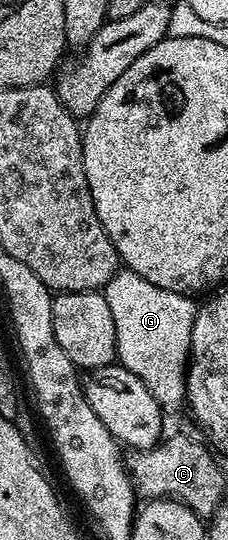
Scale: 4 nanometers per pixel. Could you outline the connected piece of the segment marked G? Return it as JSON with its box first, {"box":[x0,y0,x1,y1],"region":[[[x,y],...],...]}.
{"box":[102,269,198,416],"region":[[[121,269],[114,278],[104,286],[102,294],[106,297],[106,305],[110,305],[110,314],[114,316],[114,333],[116,334],[116,357],[119,366],[130,369],[134,377],[138,377],[154,393],[154,401],[158,401],[165,416],[176,415],[186,403],[186,376],[188,360],[192,353],[192,330],[198,303],[192,295],[174,293],[170,289],[158,289],[158,285],[150,285],[146,277],[138,277],[138,273]]]}

